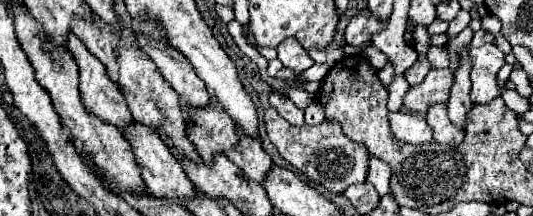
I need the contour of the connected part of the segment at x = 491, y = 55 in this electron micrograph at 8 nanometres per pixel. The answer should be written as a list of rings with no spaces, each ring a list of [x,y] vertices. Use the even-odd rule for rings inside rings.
[[[487,44],[487,50],[469,48],[469,56],[473,60],[471,100],[473,104],[489,104],[493,98],[501,96],[497,72],[505,64],[505,54],[495,44]]]

